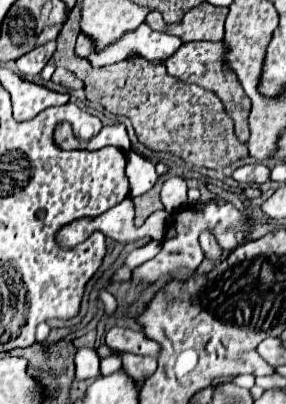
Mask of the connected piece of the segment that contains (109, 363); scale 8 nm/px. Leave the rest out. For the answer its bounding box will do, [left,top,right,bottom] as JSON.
[101,355,121,375]

